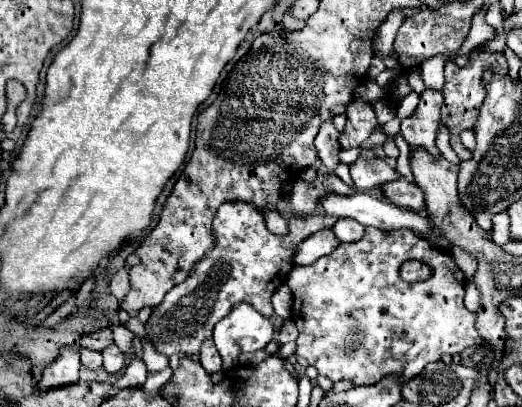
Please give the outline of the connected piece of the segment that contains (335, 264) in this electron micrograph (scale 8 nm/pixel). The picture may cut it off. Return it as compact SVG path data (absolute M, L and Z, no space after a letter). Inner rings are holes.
M366 227L360 241L342 243L336 251L320 257L312 265L294 265L286 285L294 297L292 321L300 333L296 339L296 357L308 359L318 375L326 375L332 381L348 379L354 385L376 385L384 377L394 375L404 385L420 375L428 363L440 361L444 353L454 355L480 345L476 313L464 307L464 273L456 267L450 253L432 249L408 229L384 233ZM410 259L426 263L432 275L420 283L404 283L400 279L400 267Z

